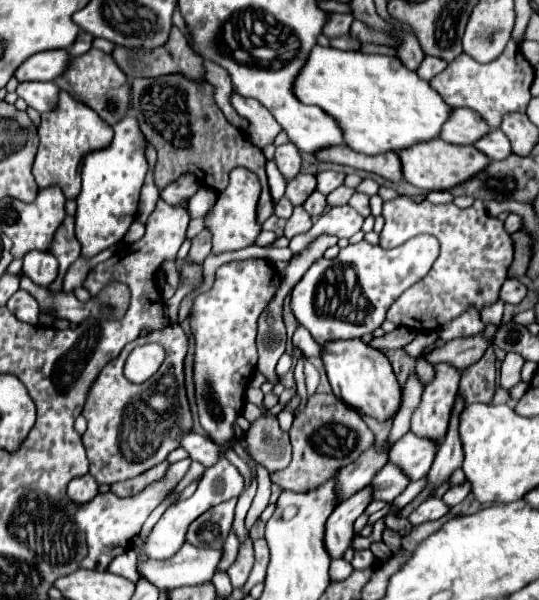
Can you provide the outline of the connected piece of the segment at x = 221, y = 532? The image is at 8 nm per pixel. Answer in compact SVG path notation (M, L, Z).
M236 500L222 502L220 506L210 508L198 520L194 520L188 528L186 538L198 548L216 548L224 546L224 538L230 534L230 526L234 520Z

